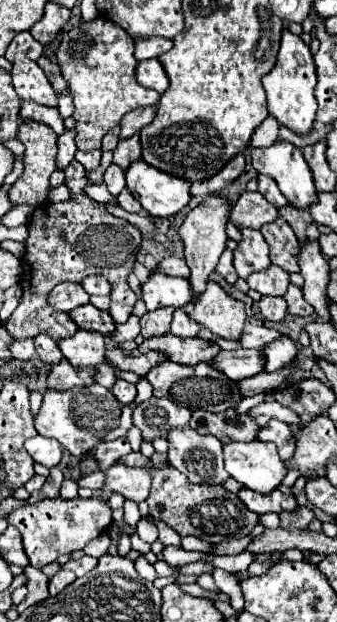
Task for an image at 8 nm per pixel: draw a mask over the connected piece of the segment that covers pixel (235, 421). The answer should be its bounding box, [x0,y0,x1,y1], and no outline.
[189,407,261,445]

